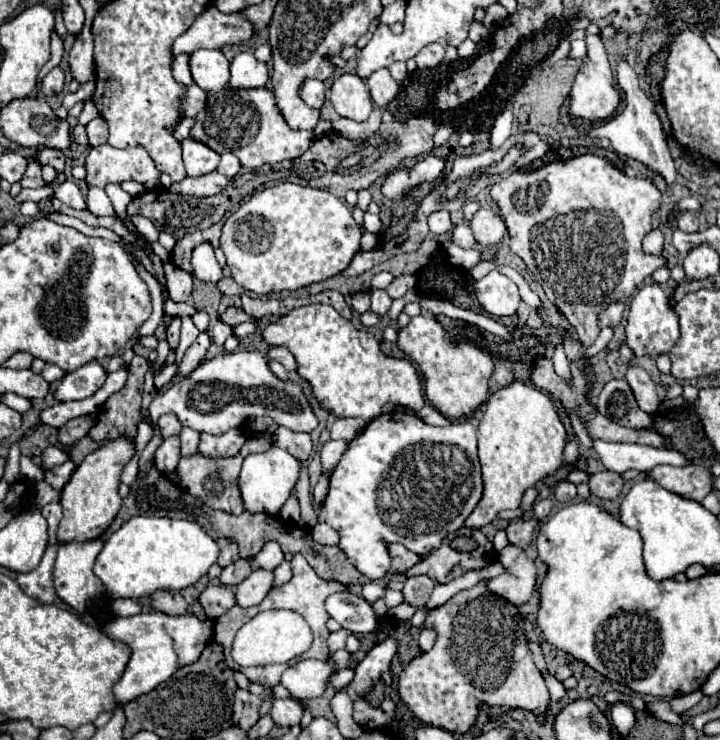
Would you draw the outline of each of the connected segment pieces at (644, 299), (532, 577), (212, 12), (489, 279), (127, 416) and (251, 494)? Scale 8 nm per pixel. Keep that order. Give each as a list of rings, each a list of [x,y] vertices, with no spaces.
[[[654,282],[644,284],[630,298],[630,312],[626,318],[626,344],[636,356],[652,356],[656,358],[662,352],[670,352],[674,342],[678,340],[678,318],[668,304],[666,294]]]
[[[508,544],[498,554],[498,560],[504,566],[504,574],[488,582],[490,592],[506,598],[508,602],[516,606],[528,602],[536,590],[538,572],[536,572],[534,560],[528,558],[522,548],[512,546],[512,544]]]
[[[208,6],[194,24],[174,40],[172,54],[190,54],[200,48],[222,48],[224,44],[240,44],[254,36],[254,30],[240,12],[222,14],[216,6]]]
[[[492,270],[482,280],[478,280],[474,284],[474,292],[484,310],[496,318],[514,316],[520,306],[516,284],[498,270]]]
[[[134,356],[132,362],[130,362],[130,368],[128,368],[128,380],[126,384],[116,392],[112,394],[106,404],[100,408],[98,412],[98,422],[96,426],[90,430],[90,438],[92,440],[114,440],[114,438],[120,438],[120,436],[126,436],[130,442],[136,440],[136,434],[138,434],[138,422],[148,422],[150,426],[152,424],[152,418],[150,418],[150,412],[142,408],[142,386],[144,386],[144,372],[146,372],[146,360],[142,356]]]
[[[272,446],[268,452],[246,456],[242,464],[240,480],[238,480],[244,508],[250,512],[278,514],[294,490],[294,484],[298,480],[298,470],[300,470],[300,462],[292,454],[276,446]]]

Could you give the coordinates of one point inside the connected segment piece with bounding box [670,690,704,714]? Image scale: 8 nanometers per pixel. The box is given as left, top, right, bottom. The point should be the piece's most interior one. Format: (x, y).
(681, 703)

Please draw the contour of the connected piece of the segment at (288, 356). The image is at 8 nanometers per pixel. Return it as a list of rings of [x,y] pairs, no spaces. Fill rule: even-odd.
[[[272,348],[272,350],[268,352],[268,358],[278,360],[286,370],[296,370],[296,368],[298,368],[298,364],[296,364],[296,360],[294,360],[294,354],[292,354],[288,348]]]

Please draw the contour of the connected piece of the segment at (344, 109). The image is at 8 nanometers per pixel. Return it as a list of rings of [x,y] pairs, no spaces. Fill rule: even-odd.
[[[342,74],[334,80],[330,88],[330,102],[340,116],[352,118],[356,122],[368,120],[372,112],[372,100],[366,84],[354,74]]]

